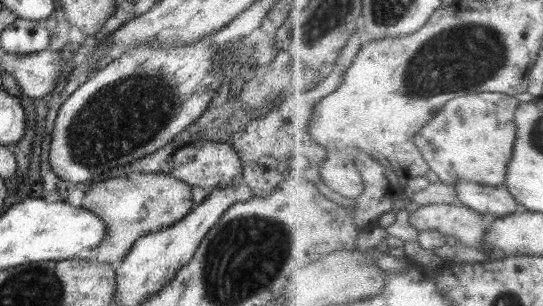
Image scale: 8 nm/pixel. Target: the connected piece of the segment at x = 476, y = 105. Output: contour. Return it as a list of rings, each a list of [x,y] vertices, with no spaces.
[[[497,92],[465,94],[453,99],[417,134],[417,145],[432,170],[445,184],[457,185],[462,179],[485,185],[505,186],[509,163],[513,161],[518,139],[517,97]]]

